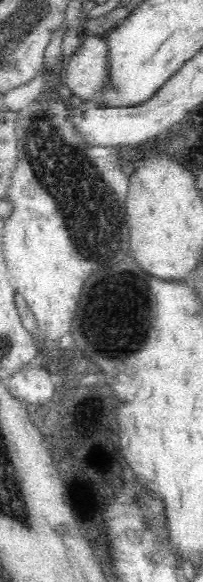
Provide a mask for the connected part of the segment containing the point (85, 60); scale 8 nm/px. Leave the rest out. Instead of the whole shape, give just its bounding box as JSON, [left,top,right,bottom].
[61,32,108,102]

